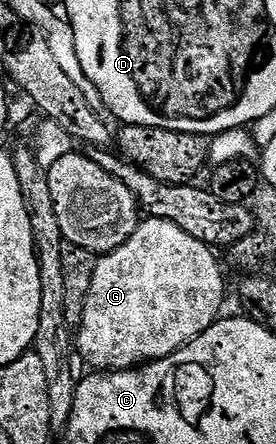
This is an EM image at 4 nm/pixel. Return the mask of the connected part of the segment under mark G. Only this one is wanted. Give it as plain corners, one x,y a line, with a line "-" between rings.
145,217
126,244
97,257
94,284
78,327
78,351
87,365
96,372
131,370
170,356
206,332
221,317
224,306
224,274
212,254
213,247
194,240
176,224

